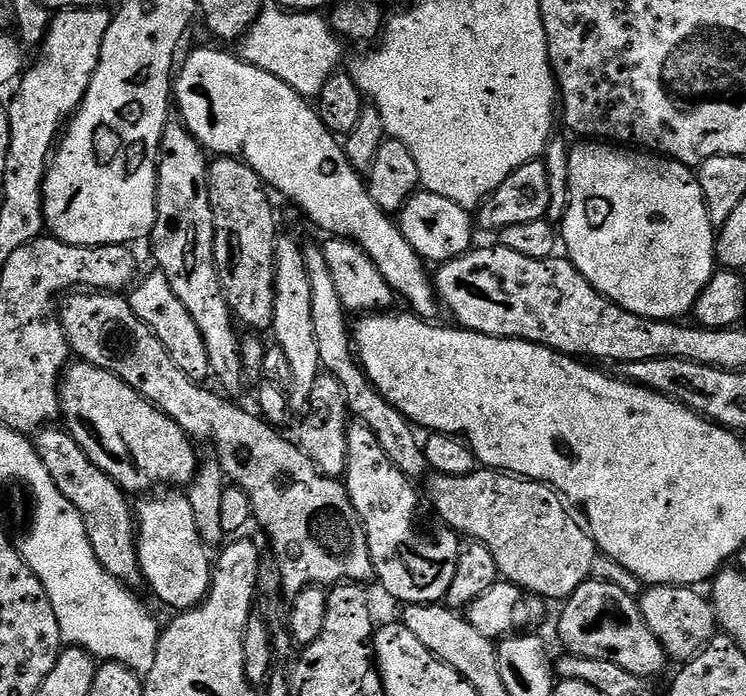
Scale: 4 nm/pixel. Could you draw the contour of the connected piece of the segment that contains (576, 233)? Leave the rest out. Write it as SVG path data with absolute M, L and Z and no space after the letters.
M580 142L573 147L568 154L570 166L570 182L568 183L568 209L562 221L562 240L568 243L567 259L580 271L582 278L594 286L603 296L613 300L618 306L630 310L639 316L645 316L651 320L679 321L693 311L706 286L710 282L712 273L717 271L718 261L716 258L717 229L710 222L706 202L702 194L702 186L697 173L687 164L679 164L677 160L669 160L667 156L653 154L648 150L633 150L628 146L613 146L608 142Z

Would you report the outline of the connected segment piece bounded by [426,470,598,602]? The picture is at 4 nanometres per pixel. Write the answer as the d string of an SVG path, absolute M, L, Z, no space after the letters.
M477 470L465 476L432 474L427 477L427 484L428 500L444 519L443 523L461 537L482 542L490 554L494 554L501 577L533 597L545 596L548 600L563 602L595 573L592 571L596 568L598 549L592 540L592 533L568 513L569 505L565 497L550 485L499 470Z

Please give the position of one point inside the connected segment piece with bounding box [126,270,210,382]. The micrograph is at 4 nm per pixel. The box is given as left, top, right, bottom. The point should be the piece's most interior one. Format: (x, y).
(154, 301)

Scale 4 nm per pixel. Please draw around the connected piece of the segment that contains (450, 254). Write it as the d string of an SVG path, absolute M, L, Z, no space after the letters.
M417 190L409 200L404 203L403 208L398 213L398 223L400 225L400 233L406 238L406 242L410 242L410 246L425 262L443 262L445 260L453 260L464 255L473 247L472 241L472 224L474 228L474 220L470 217L469 209L458 206L454 202L450 202L450 198L442 198L442 194L434 194L433 192L425 192Z

